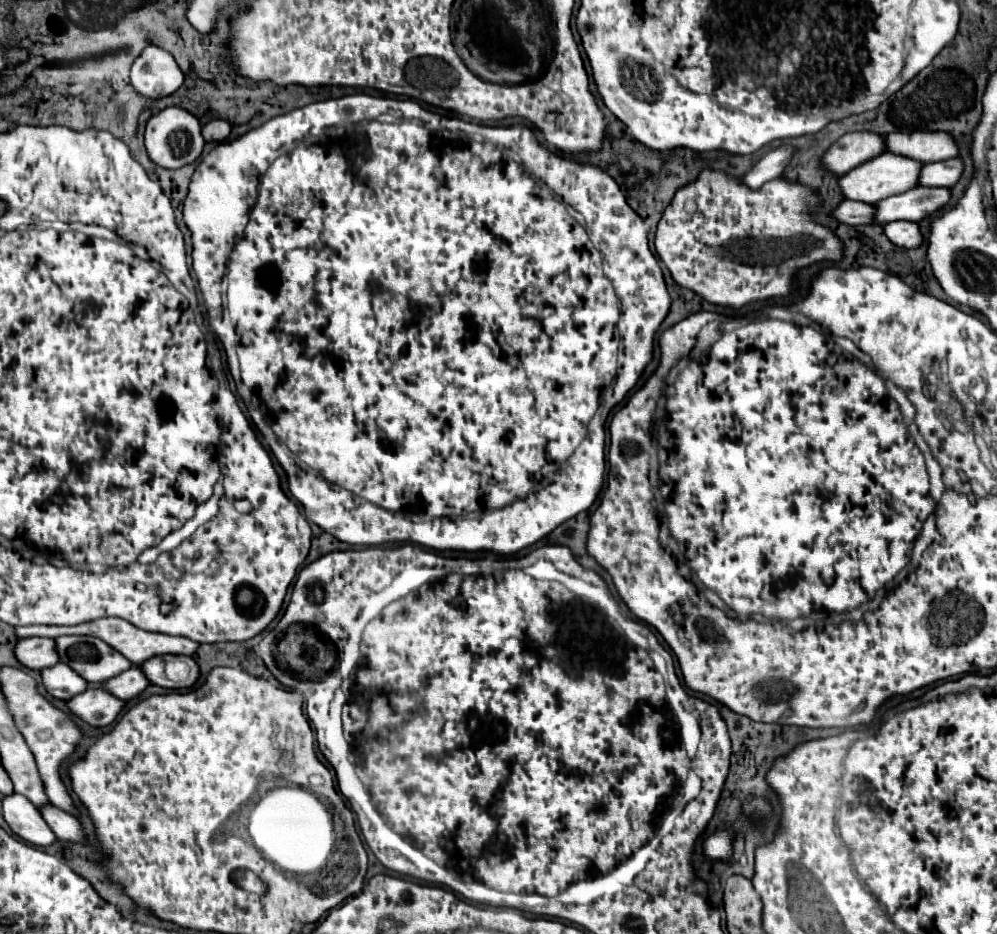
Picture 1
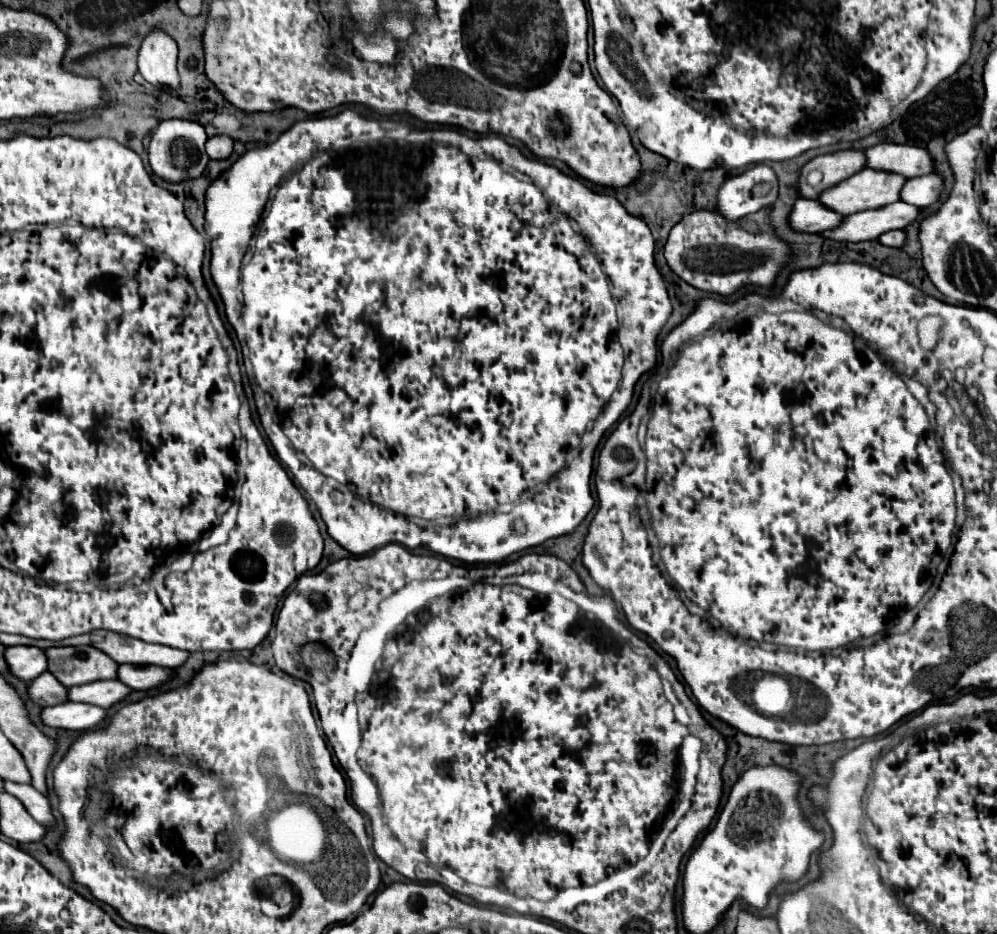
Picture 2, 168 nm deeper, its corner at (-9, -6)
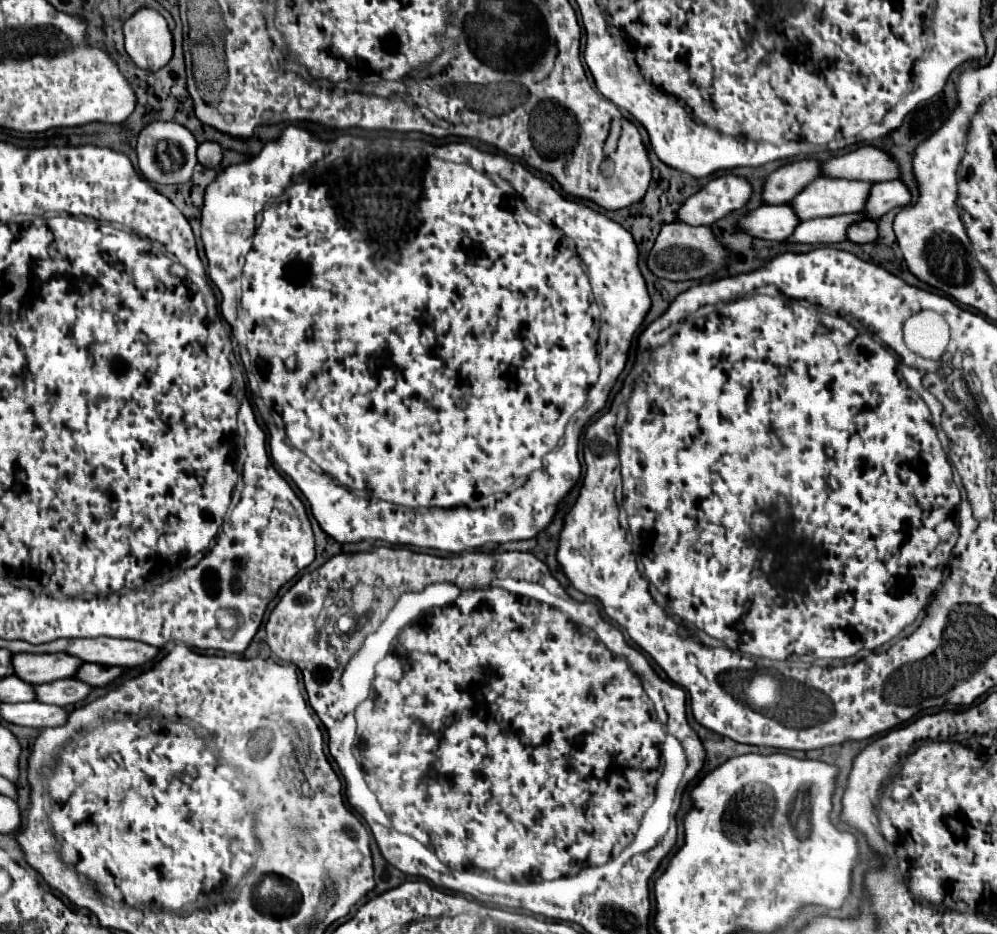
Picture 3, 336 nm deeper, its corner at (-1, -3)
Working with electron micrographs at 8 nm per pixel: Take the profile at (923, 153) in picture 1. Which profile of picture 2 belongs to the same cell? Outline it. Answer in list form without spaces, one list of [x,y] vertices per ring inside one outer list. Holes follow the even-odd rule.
[[[881,142],[865,150],[865,164],[873,170],[895,172],[905,178],[925,176],[933,172],[933,160],[923,148],[907,144],[889,144]]]

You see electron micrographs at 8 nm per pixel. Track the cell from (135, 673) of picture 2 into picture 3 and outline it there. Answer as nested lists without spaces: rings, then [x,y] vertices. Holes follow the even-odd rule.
[[[83,663],[81,669],[79,669],[79,673],[77,673],[77,679],[87,681],[87,683],[93,685],[93,687],[105,687],[105,685],[109,685],[111,681],[115,681],[123,671],[125,671],[125,669],[119,669],[119,667]]]

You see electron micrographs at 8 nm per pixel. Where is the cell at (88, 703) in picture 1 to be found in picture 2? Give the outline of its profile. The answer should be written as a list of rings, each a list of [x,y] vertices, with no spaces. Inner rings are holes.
[[[63,702],[41,710],[41,722],[45,726],[63,730],[91,730],[99,726],[103,718],[105,718],[103,708],[79,702]]]

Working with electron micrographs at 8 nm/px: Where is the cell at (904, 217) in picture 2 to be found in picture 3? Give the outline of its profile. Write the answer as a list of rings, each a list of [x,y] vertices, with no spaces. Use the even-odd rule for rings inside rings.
[[[861,213],[851,215],[835,215],[835,217],[823,217],[823,219],[809,219],[801,221],[795,229],[795,233],[787,239],[791,243],[841,243],[847,241],[847,225],[855,225],[855,221],[863,221],[869,217],[863,217]]]

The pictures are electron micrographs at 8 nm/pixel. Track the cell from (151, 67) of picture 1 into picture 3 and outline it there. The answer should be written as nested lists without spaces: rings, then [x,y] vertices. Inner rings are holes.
[[[139,9],[123,25],[125,51],[139,69],[159,71],[173,55],[173,37],[165,19],[153,9]]]

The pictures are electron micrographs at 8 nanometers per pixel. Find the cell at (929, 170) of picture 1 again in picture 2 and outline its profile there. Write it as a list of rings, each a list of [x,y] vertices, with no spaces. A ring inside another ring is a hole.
[[[927,174],[915,180],[907,180],[899,196],[907,204],[913,204],[917,208],[927,208],[939,200],[941,186],[943,186],[943,178],[939,174]]]

